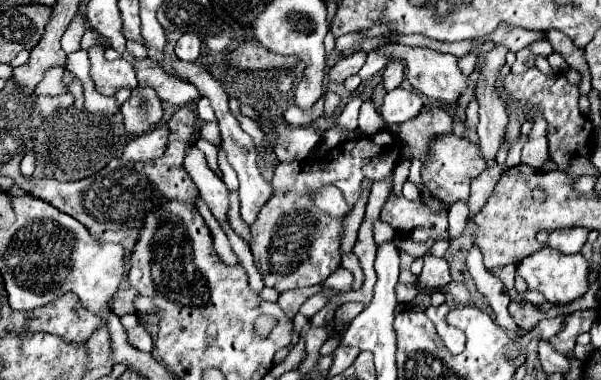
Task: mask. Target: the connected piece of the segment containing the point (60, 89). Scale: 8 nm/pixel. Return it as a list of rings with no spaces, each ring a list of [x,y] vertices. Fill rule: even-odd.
[[[52,67],[52,69],[48,69],[46,75],[44,75],[44,79],[36,85],[34,95],[36,95],[36,97],[42,97],[42,95],[56,97],[56,95],[66,93],[66,87],[62,85],[62,79],[60,79],[62,73],[64,73],[62,67]]]

